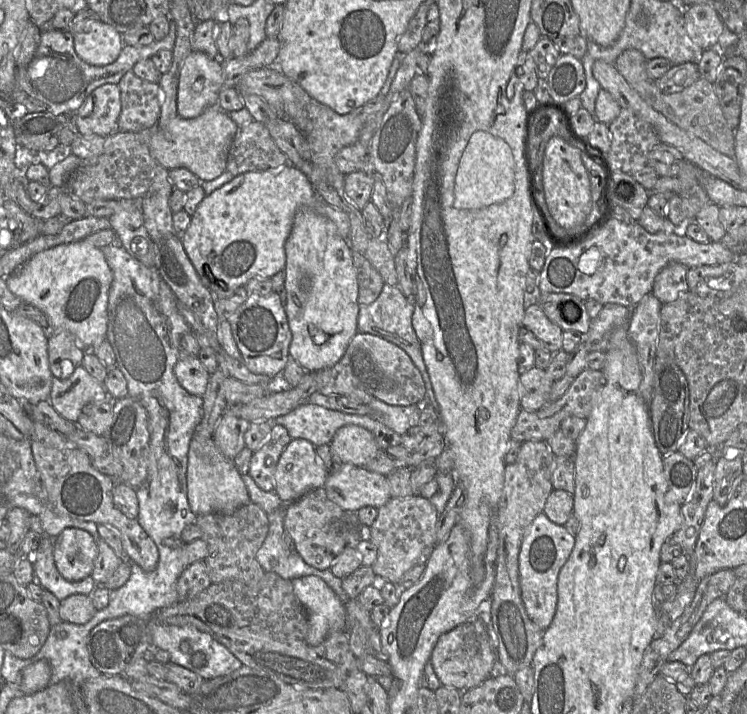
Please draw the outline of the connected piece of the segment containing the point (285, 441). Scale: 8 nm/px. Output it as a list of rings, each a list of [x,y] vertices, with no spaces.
[[[273,424],[265,443],[253,452],[249,466],[249,475],[263,491],[274,491],[274,475],[279,458],[291,441],[285,427]]]

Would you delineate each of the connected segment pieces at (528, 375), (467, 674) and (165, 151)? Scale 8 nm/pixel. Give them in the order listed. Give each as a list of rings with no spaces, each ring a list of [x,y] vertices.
[[[536,367],[520,375],[520,406],[527,412],[536,412],[549,402],[553,381],[544,369]]]
[[[472,621],[441,635],[432,651],[430,661],[440,683],[459,691],[479,686],[499,670],[496,651],[492,646],[489,632],[477,634]]]
[[[218,106],[207,108],[201,115],[192,119],[176,116],[165,126],[157,124],[150,129],[140,131],[144,134],[152,157],[168,170],[185,168],[199,178],[201,182],[214,180],[226,171],[227,158],[238,125],[229,114]]]

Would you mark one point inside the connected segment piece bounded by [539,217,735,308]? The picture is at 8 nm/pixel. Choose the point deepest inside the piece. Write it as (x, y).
(618, 264)

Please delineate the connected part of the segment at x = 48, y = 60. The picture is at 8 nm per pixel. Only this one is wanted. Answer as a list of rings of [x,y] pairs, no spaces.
[[[170,19],[169,32],[162,40],[154,40],[148,46],[124,45],[116,61],[106,66],[93,66],[77,55],[73,34],[55,28],[43,29],[33,59],[28,65],[16,68],[11,98],[24,112],[75,113],[97,87],[103,84],[118,85],[124,74],[131,71],[138,61],[151,58],[161,50],[172,51],[175,39],[176,25]]]

